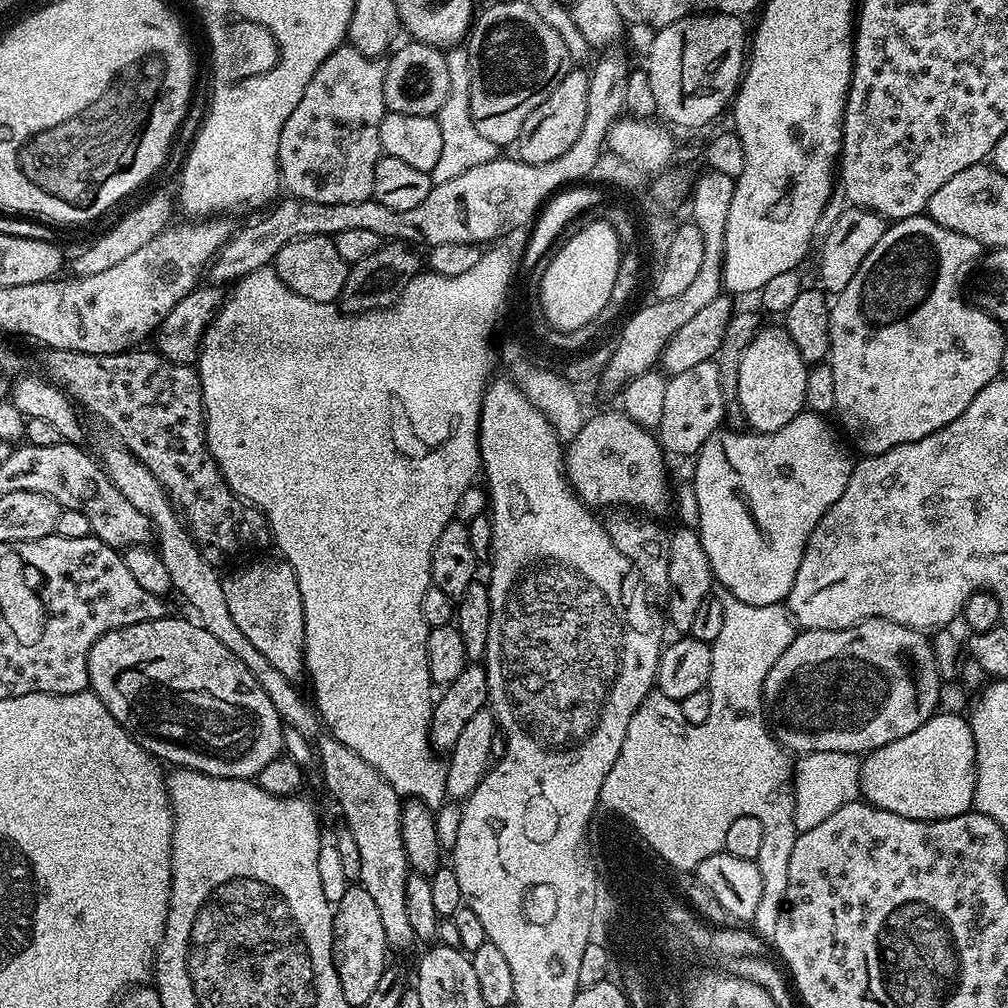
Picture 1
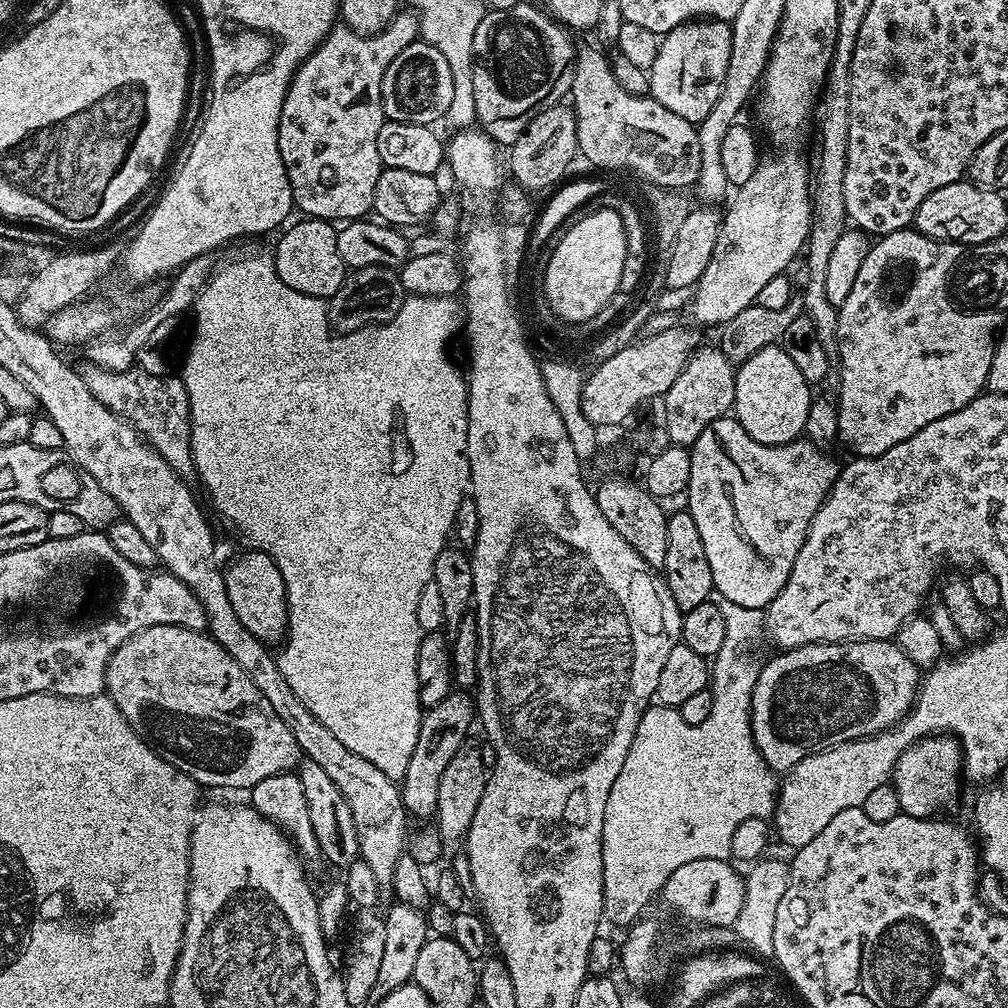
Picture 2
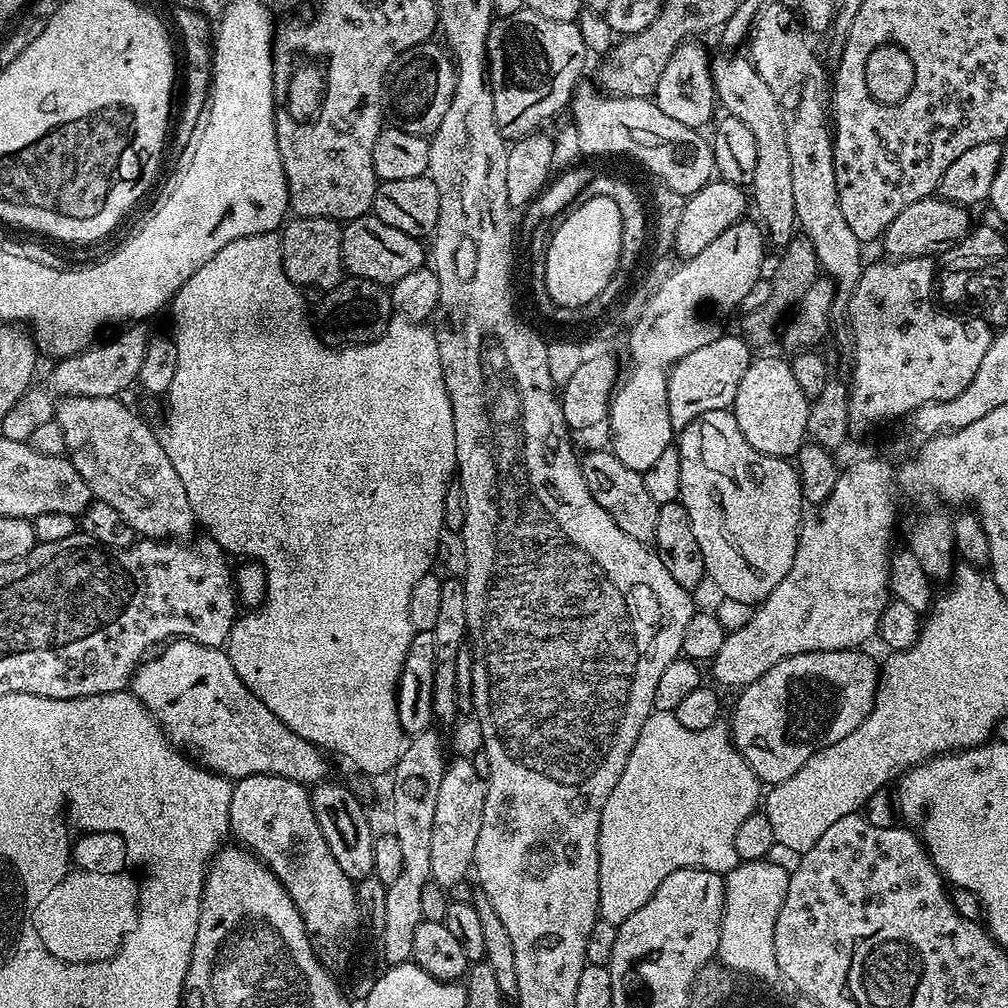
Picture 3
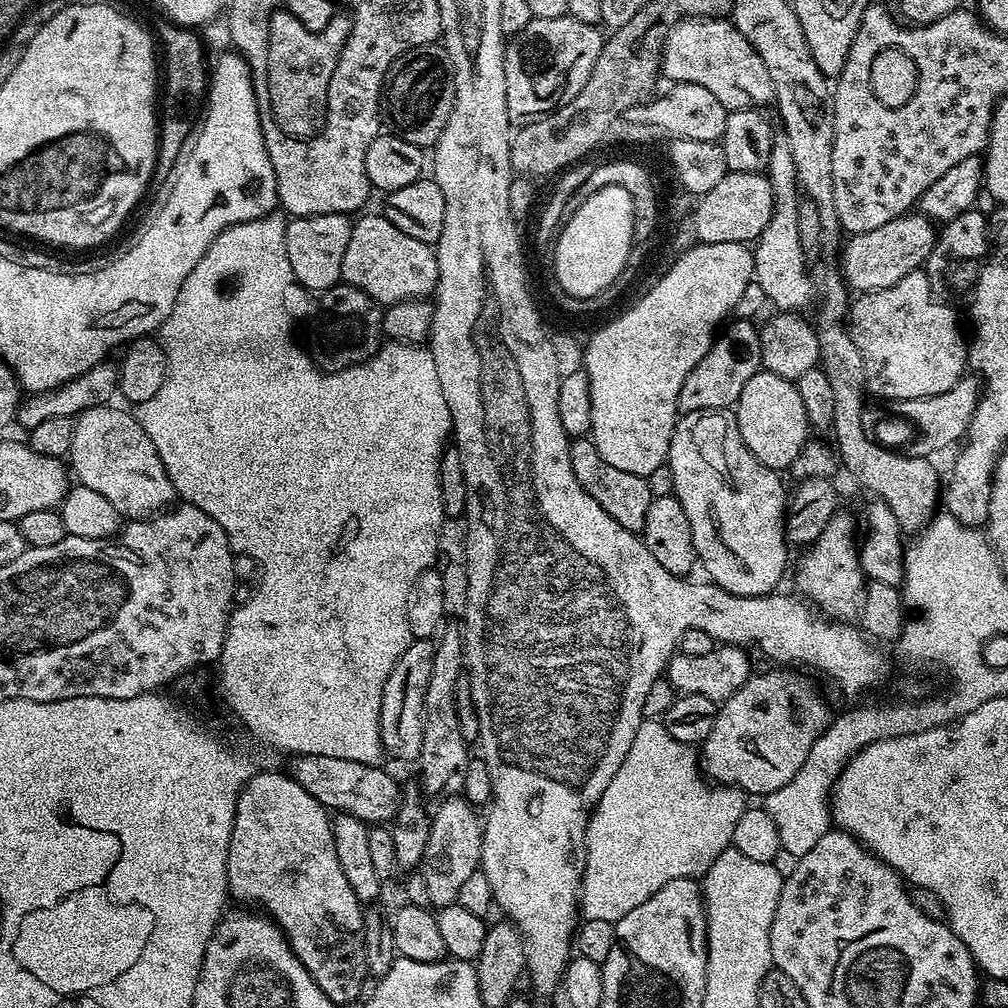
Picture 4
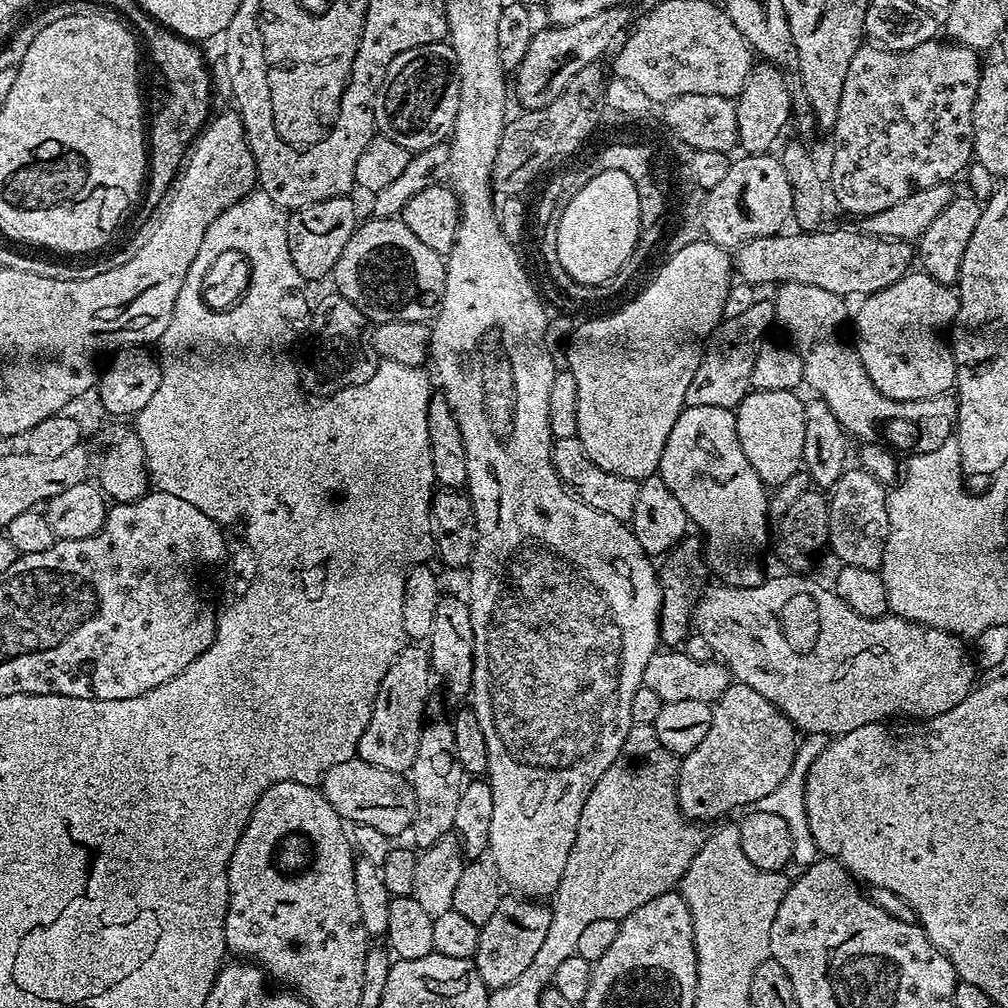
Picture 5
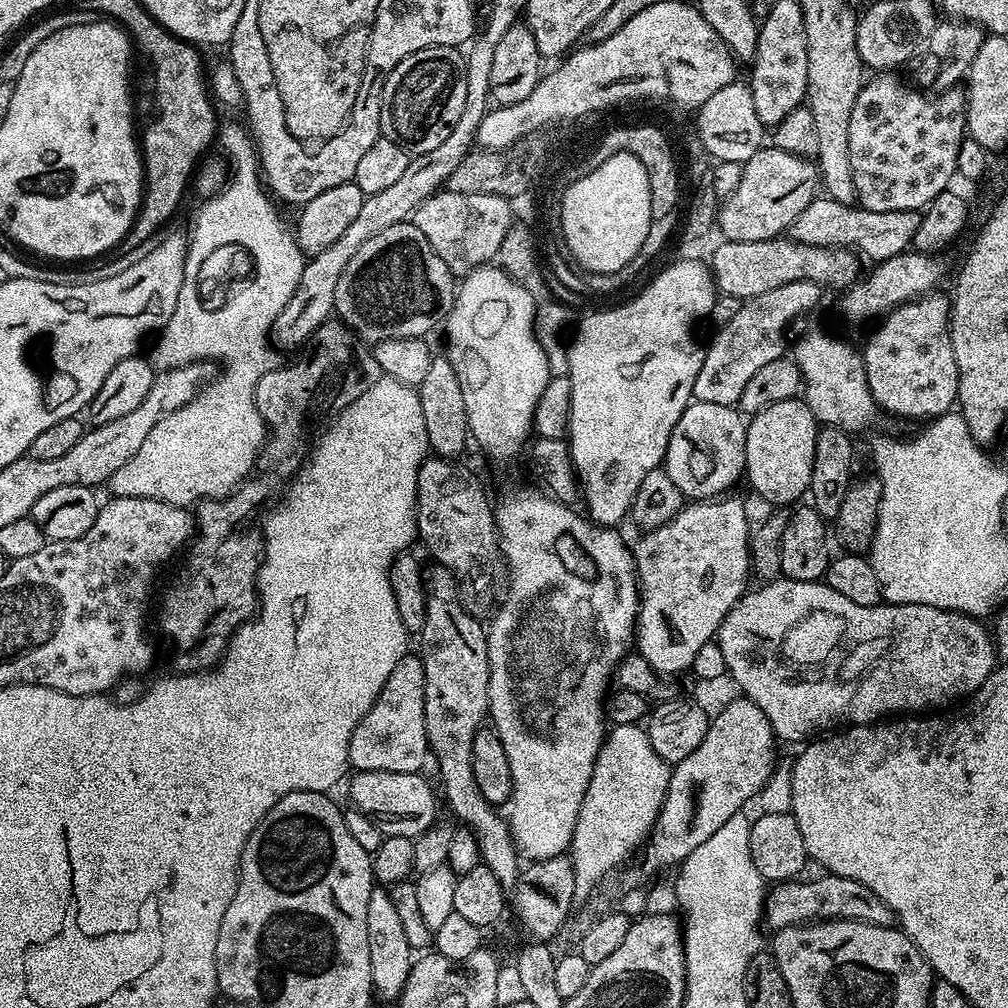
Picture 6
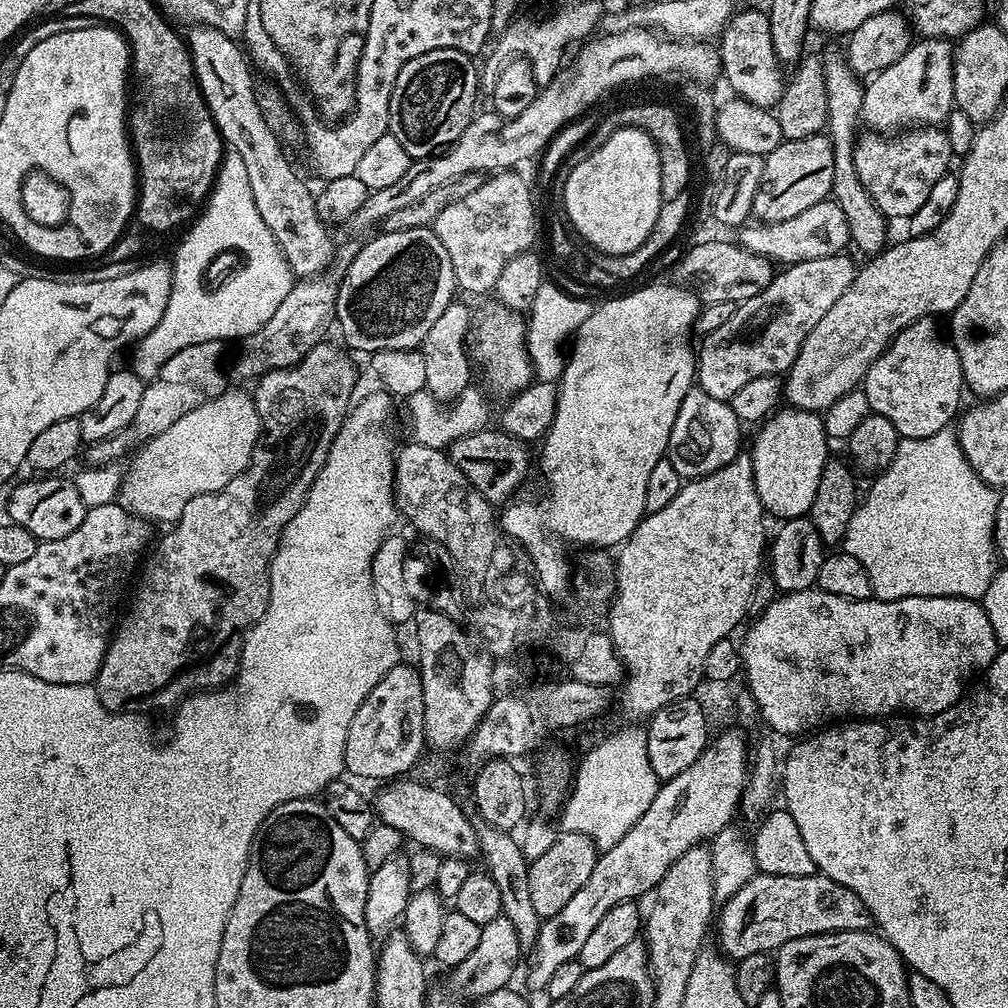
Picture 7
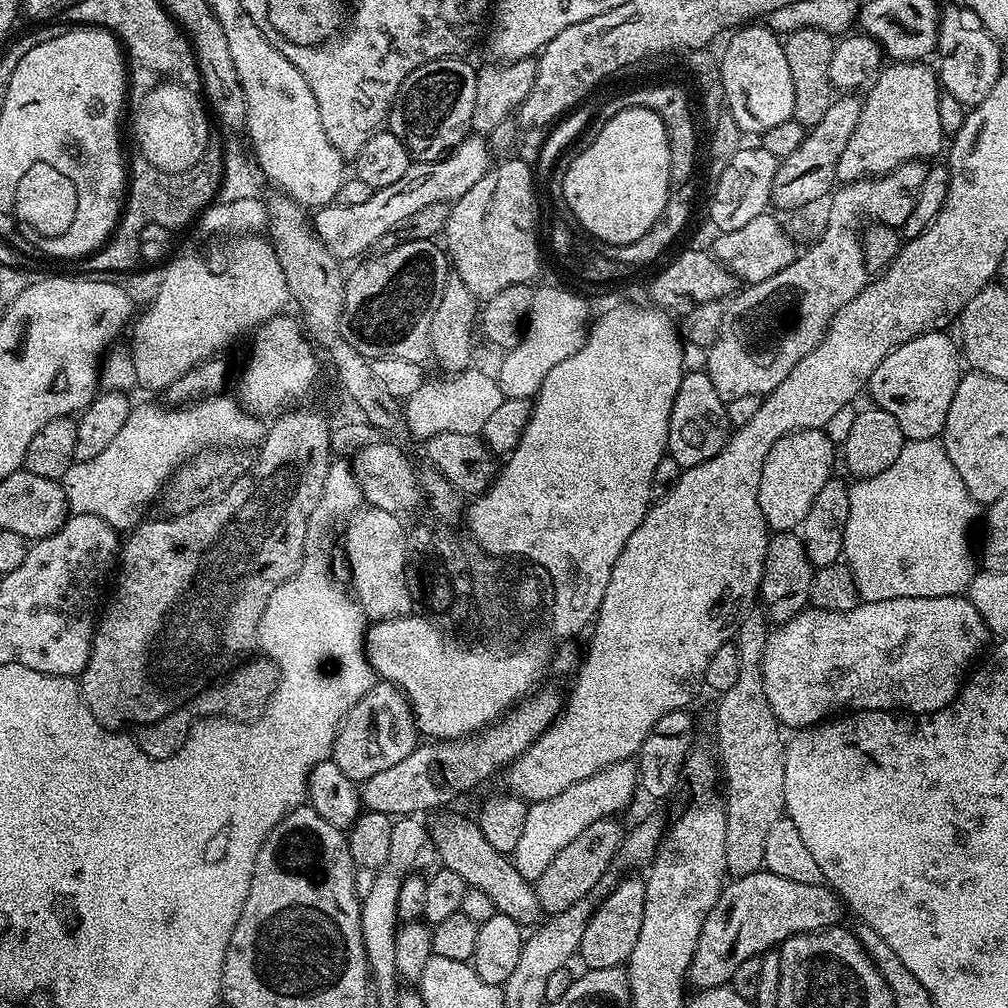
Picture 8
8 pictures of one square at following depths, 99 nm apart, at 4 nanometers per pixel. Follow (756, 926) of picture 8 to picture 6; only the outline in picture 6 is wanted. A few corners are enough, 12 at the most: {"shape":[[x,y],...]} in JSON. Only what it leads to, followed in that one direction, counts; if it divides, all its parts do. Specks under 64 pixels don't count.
{"shape":[[820,874],[764,898],[772,930],[822,920],[897,927],[862,882]]}

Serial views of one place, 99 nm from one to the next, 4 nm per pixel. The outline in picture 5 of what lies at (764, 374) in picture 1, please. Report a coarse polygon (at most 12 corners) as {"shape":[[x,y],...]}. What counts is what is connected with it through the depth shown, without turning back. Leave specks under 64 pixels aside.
{"shape":[[752,390],[734,409],[765,486],[801,471],[804,400]]}

